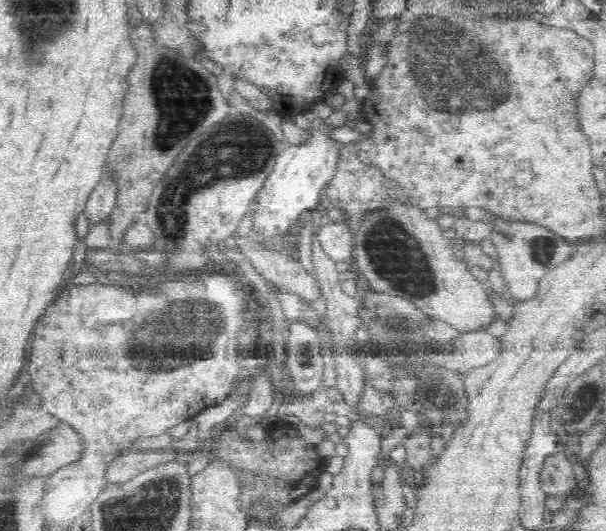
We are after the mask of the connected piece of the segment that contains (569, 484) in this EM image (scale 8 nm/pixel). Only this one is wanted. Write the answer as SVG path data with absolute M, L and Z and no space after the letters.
M555 452L547 455L538 471L537 487L544 495L561 495L575 487L572 464L565 453Z

